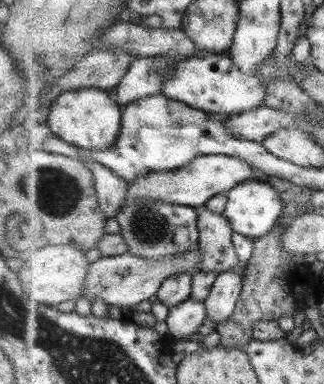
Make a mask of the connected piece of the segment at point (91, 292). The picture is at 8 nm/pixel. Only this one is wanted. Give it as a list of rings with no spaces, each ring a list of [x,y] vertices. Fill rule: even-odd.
[[[199,246],[168,259],[146,259],[131,252],[117,256],[101,256],[89,267],[83,297],[91,302],[93,298],[100,298],[107,306],[115,305],[127,312],[133,306],[157,295],[162,284],[170,276],[197,272],[201,263],[202,252]]]

